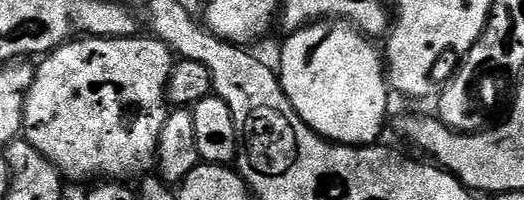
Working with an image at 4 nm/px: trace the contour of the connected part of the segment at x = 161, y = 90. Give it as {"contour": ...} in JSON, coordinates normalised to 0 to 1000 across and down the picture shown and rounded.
{"contour":[[[170,180],[151,185],[107,235],[97,270],[78,295],[61,400],[61,440],[50,465],[46,520],[46,690],[82,770],[101,820],[120,895],[139,900],[143,915],[162,915],[162,890],[187,890],[179,900],[248,900],[254,870],[269,875],[273,860],[286,860],[296,845],[302,785],[302,705],[305,660],[317,615],[321,515],[317,505],[317,425],[328,380],[328,350],[336,305],[336,275],[323,230],[292,180],[258,180],[254,190],[176,190]]]}

